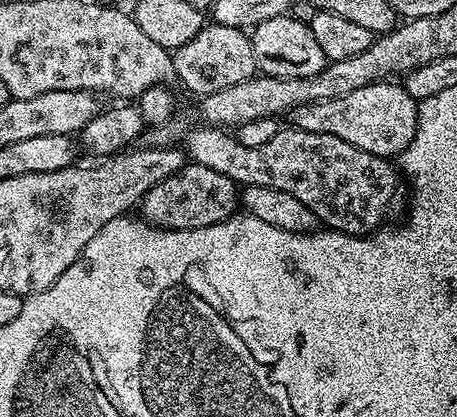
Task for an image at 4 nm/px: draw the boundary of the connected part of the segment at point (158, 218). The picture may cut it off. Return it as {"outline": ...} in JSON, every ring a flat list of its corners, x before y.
{"outline":[[187,163,180,171,176,171,168,179,156,183,152,191,142,196,140,202,141,220,156,229,195,229,196,227,208,227,235,216,240,205,240,189,228,175,220,175,220,171,212,171,210,167]]}

